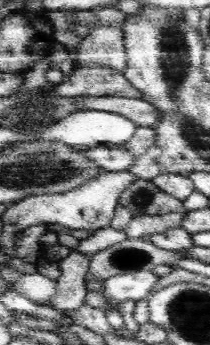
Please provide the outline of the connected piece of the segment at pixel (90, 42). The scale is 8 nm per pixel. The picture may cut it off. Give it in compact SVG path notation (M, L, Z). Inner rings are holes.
M97 26L78 44L77 51L72 52L75 66L111 66L121 74L126 68L125 48L123 47L123 30L117 26Z

